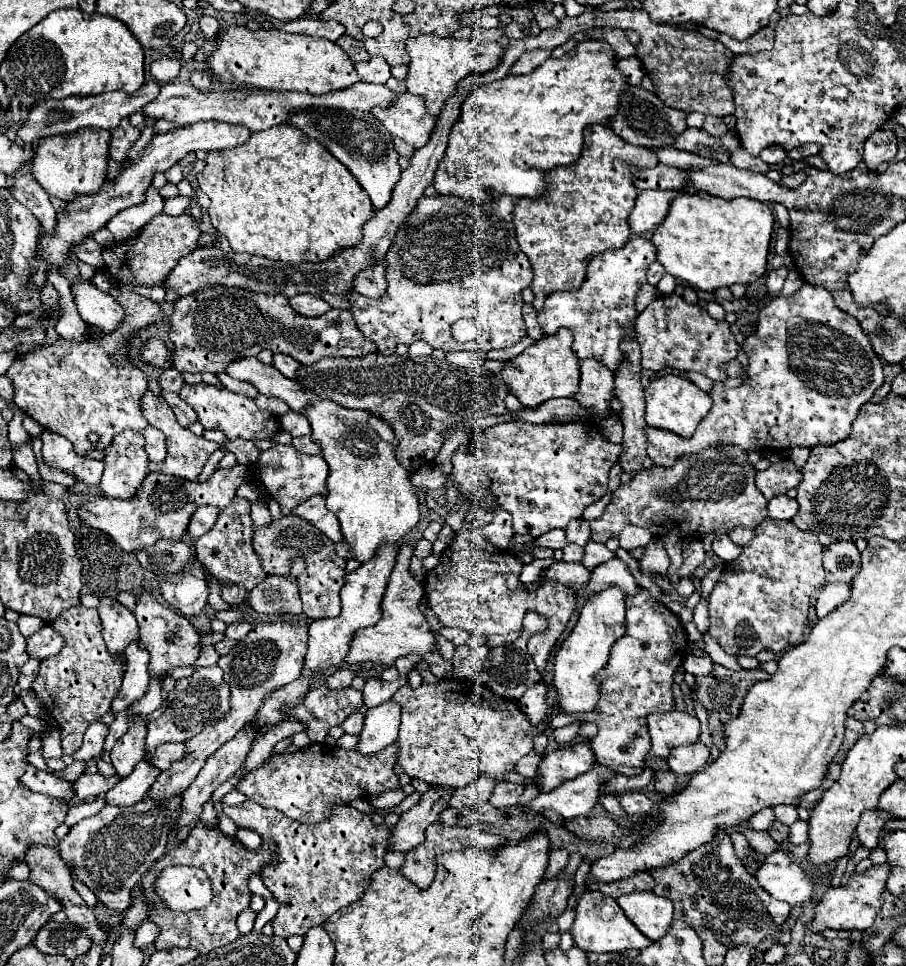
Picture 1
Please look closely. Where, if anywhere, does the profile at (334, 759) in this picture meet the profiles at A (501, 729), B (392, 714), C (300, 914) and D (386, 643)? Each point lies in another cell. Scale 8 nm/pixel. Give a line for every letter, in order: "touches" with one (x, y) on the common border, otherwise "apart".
A: touches (397, 752)
B: touches (377, 752)
C: touches (296, 819)
D: apart

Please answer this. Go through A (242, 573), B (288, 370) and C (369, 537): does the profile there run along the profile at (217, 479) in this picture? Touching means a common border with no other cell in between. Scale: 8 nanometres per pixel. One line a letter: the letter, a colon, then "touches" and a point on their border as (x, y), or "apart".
A: touches (230, 503)
B: apart
C: apart

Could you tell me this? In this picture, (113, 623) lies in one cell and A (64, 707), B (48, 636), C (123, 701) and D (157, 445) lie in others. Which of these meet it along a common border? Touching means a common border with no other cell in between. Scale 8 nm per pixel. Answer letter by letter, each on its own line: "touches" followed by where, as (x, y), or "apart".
A: touches (103, 638)
B: apart
C: touches (127, 646)
D: apart

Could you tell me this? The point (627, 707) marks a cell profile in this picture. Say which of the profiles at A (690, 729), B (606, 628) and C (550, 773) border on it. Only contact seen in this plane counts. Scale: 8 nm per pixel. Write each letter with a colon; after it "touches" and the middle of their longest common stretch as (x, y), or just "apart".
A: touches (648, 729)
B: touches (609, 654)
C: touches (593, 751)

